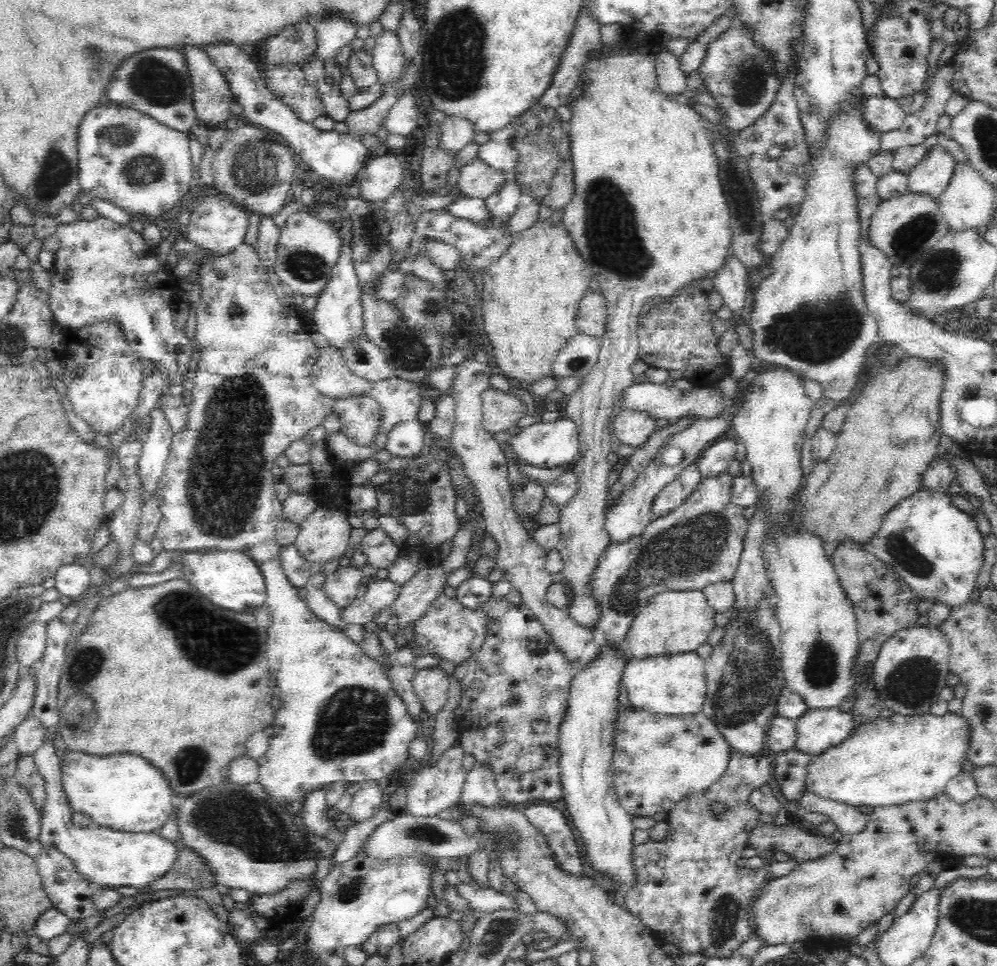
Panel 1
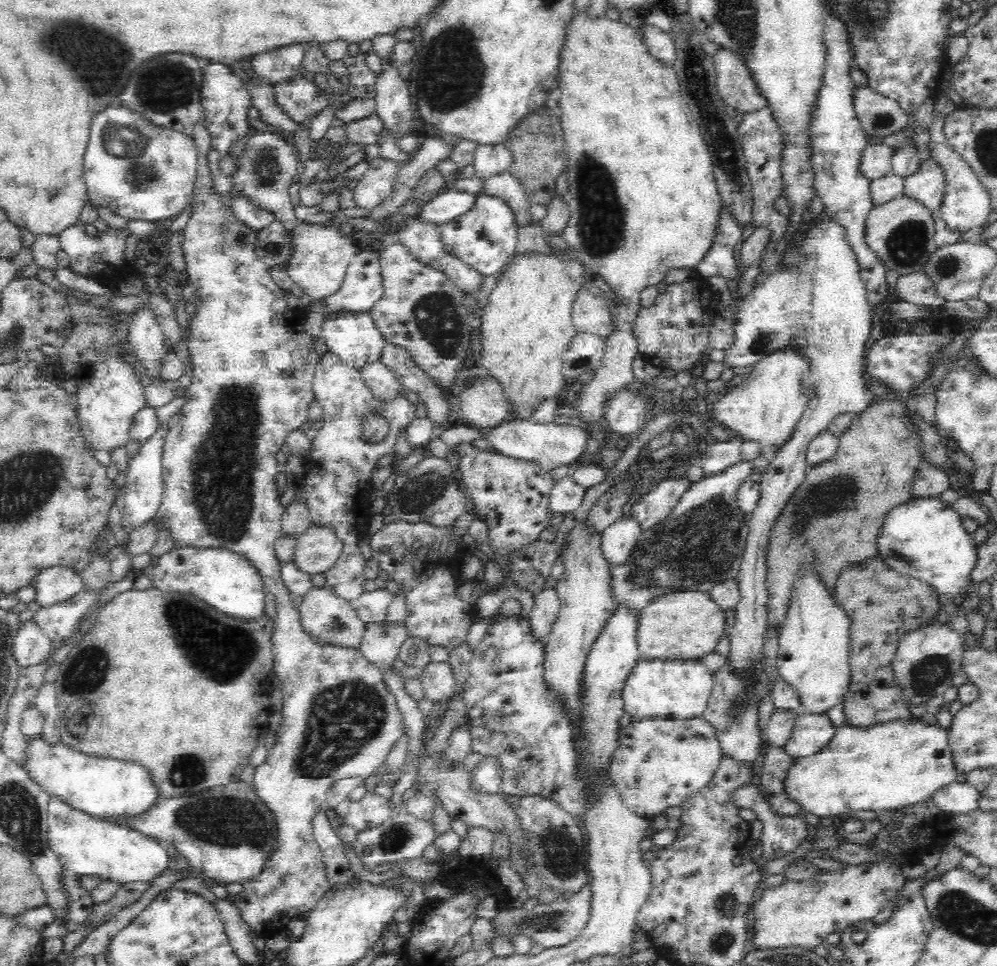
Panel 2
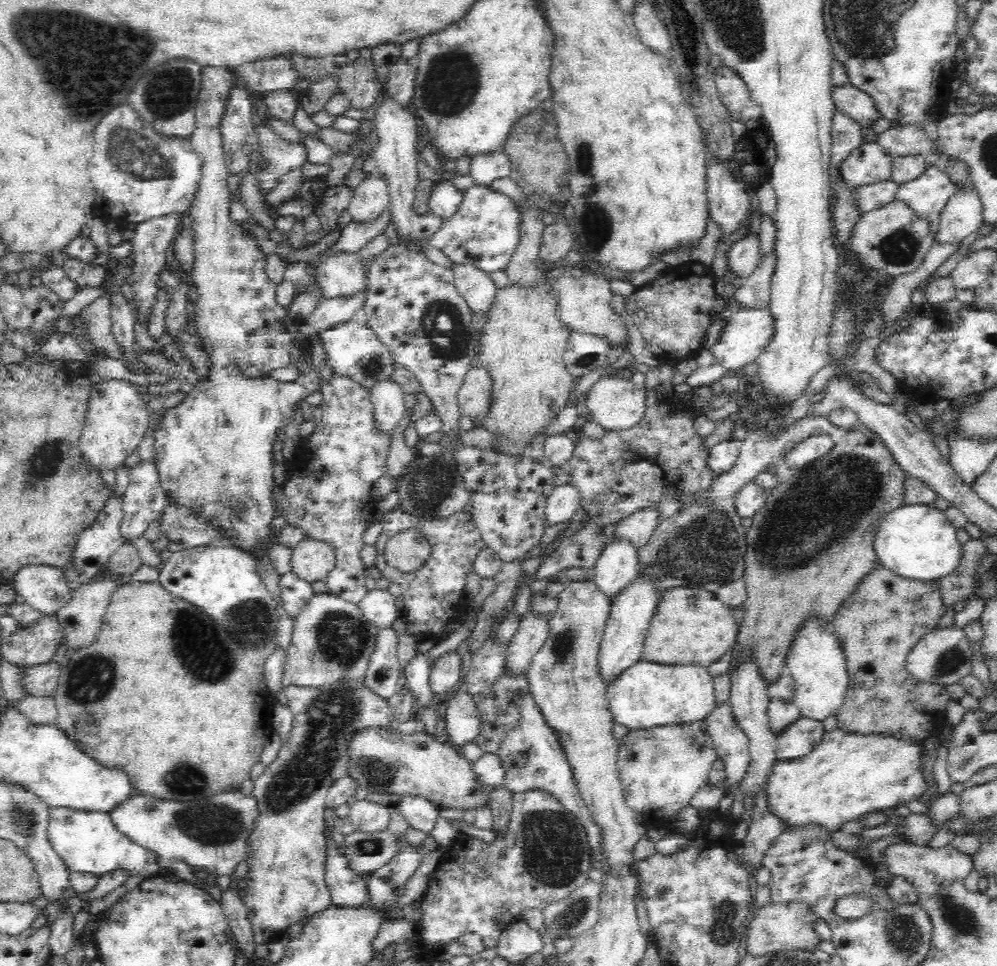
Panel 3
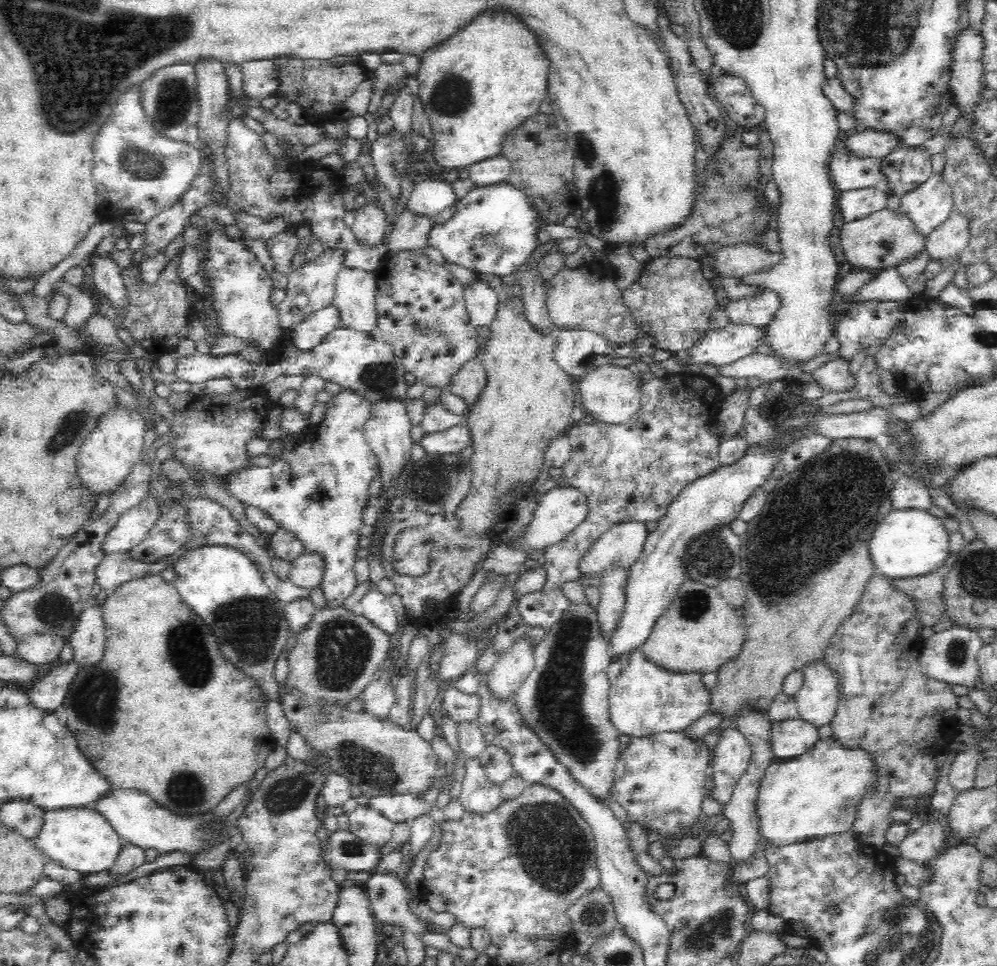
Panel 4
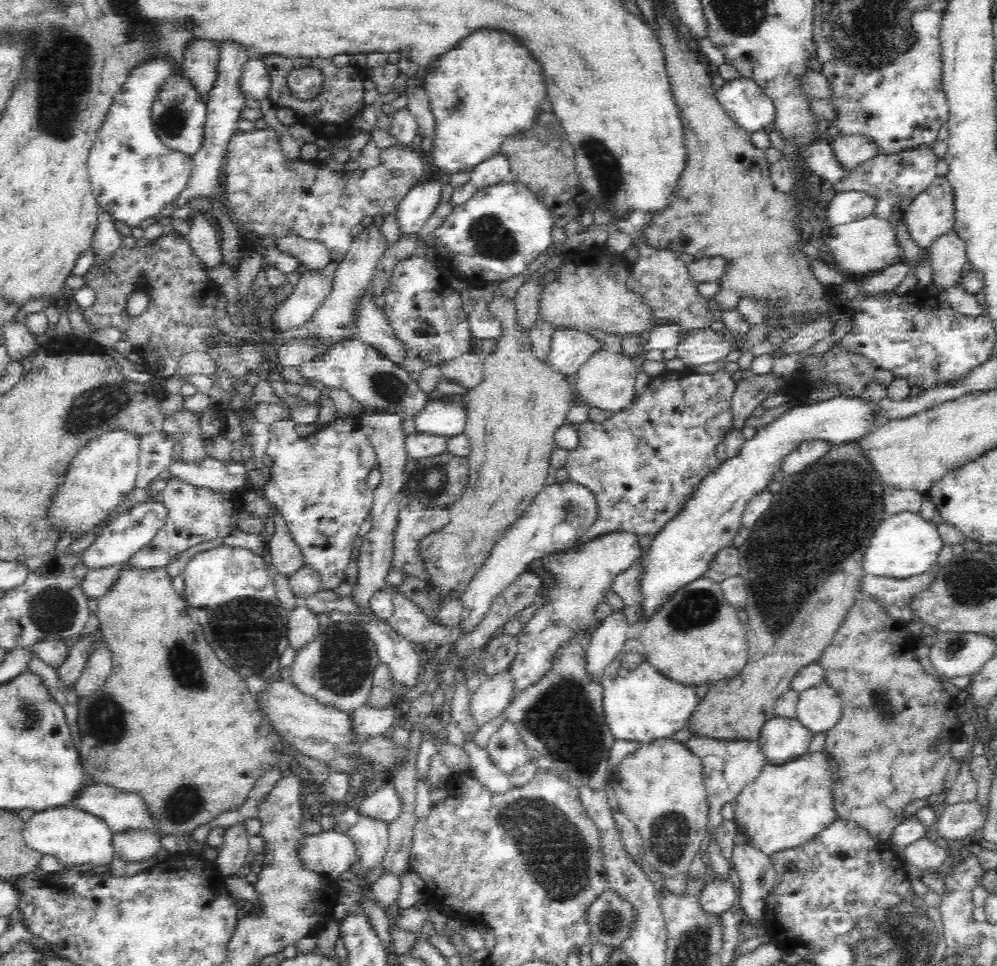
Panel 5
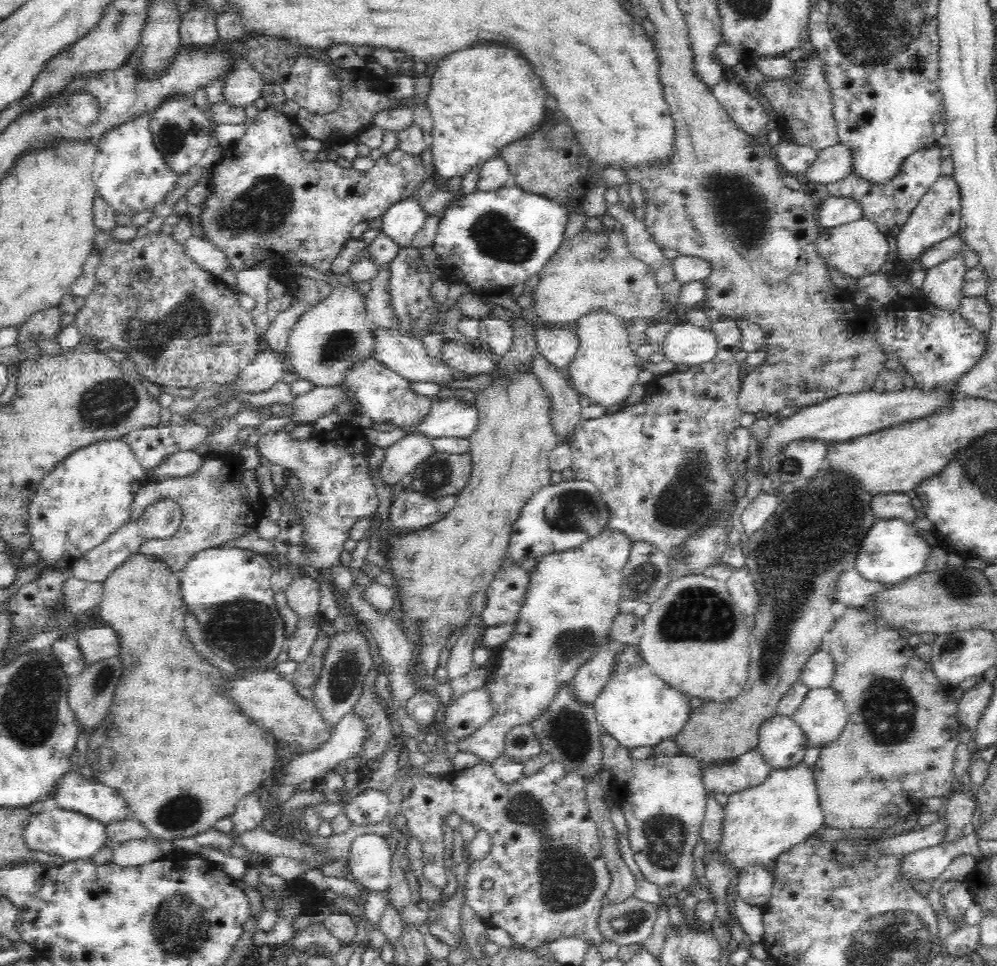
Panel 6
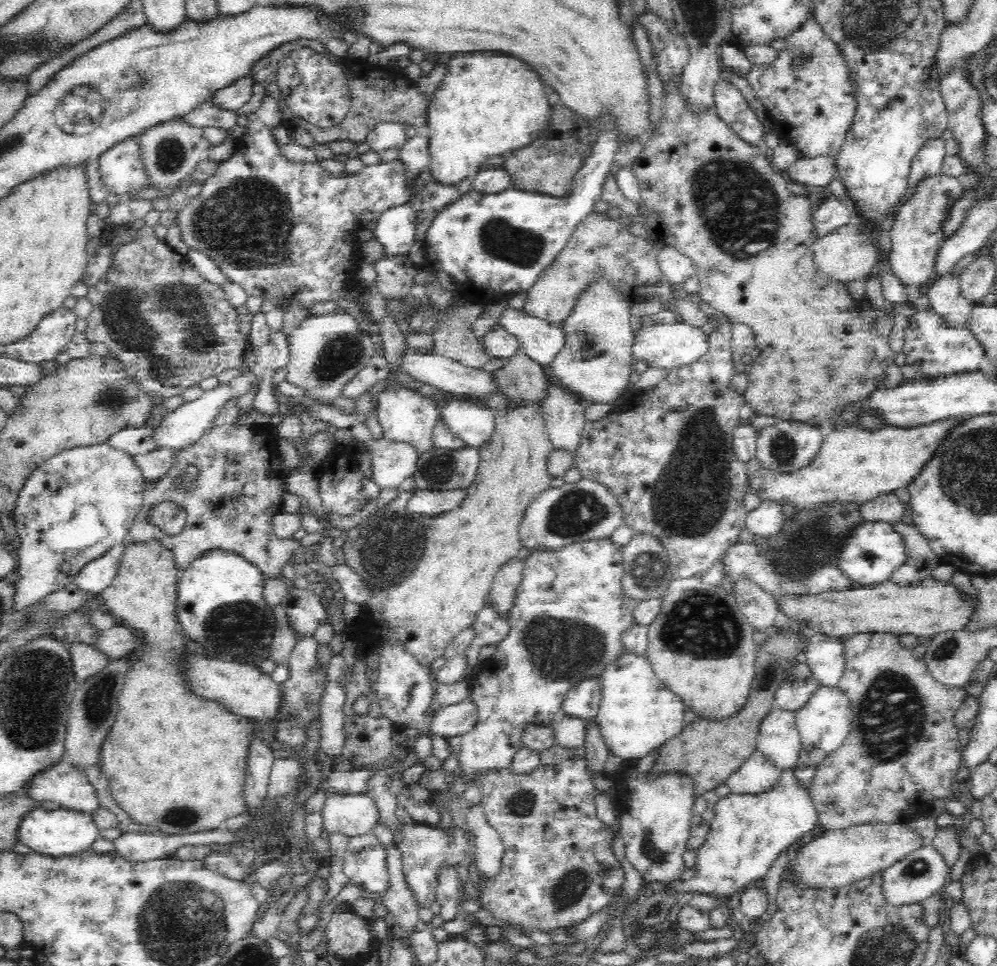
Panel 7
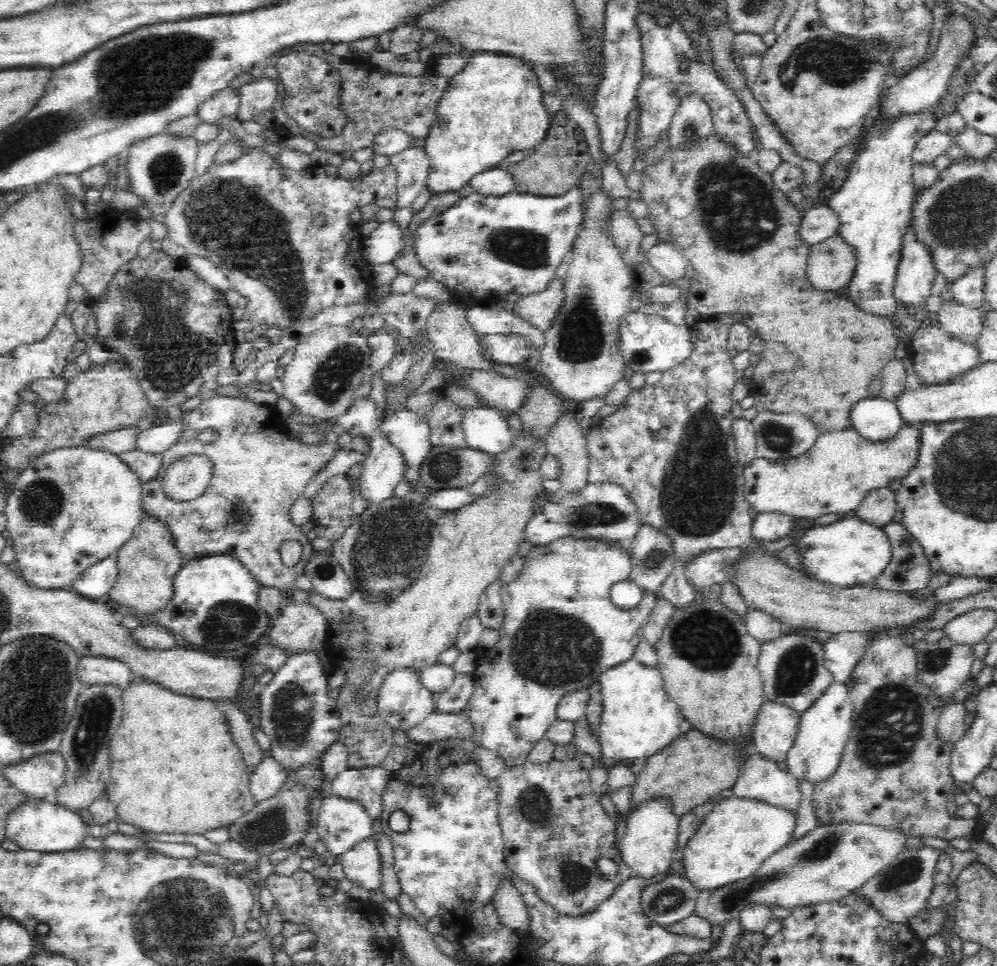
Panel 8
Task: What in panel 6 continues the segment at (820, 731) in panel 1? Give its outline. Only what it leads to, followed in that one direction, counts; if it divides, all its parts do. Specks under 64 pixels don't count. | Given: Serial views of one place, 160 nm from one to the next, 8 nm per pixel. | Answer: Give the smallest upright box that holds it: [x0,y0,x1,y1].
[756,715,806,769]

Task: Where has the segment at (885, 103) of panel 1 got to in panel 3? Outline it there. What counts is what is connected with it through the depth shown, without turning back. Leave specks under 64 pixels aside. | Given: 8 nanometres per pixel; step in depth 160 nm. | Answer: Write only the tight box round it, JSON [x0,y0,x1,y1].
[831,82,884,128]

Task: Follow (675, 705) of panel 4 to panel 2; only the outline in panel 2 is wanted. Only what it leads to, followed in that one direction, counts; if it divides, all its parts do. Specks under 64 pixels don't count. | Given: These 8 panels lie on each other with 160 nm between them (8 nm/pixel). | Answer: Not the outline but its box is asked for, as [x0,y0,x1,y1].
[622,659,713,721]

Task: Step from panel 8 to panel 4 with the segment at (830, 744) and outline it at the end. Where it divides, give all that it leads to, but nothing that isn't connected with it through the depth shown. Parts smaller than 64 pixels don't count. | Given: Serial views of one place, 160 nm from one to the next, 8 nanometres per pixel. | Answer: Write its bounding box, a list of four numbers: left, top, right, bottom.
[791,658,841,727]

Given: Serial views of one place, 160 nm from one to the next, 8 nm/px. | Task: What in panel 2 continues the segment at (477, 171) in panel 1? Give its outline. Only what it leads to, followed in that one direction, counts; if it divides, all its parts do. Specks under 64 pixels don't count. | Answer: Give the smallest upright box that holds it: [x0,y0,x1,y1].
[480,172,533,227]

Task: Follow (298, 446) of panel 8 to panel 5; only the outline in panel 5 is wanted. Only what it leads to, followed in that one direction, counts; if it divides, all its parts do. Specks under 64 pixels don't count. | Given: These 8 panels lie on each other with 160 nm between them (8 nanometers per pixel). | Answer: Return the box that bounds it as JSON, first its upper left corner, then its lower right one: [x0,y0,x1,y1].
[125,476,241,570]

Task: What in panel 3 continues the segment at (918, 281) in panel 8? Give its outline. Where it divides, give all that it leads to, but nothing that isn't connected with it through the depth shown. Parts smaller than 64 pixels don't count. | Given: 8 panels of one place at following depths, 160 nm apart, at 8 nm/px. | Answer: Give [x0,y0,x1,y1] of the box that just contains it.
[896,164,956,236]

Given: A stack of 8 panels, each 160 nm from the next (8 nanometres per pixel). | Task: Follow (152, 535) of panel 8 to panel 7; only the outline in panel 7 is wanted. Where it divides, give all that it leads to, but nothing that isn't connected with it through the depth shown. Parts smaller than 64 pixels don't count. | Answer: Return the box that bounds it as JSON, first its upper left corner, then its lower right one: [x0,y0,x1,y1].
[97,542,256,835]

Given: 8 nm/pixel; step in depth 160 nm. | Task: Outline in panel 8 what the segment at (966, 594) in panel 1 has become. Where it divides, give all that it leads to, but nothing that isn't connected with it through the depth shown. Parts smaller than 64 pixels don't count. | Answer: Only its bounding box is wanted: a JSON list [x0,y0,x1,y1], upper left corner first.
[795,515,892,587]

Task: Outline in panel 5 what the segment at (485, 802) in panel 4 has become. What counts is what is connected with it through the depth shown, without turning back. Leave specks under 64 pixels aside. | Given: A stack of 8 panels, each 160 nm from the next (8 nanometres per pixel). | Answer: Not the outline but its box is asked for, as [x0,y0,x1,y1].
[463,742,511,796]

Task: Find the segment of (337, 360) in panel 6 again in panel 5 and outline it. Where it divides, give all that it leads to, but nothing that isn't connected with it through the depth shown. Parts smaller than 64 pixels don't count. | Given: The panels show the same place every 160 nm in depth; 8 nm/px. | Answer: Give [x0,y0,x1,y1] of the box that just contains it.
[269,224,388,347]

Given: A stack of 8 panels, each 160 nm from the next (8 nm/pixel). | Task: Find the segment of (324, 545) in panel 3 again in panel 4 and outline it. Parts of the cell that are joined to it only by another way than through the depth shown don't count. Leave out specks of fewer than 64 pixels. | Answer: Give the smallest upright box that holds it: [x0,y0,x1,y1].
[289,550,326,590]

